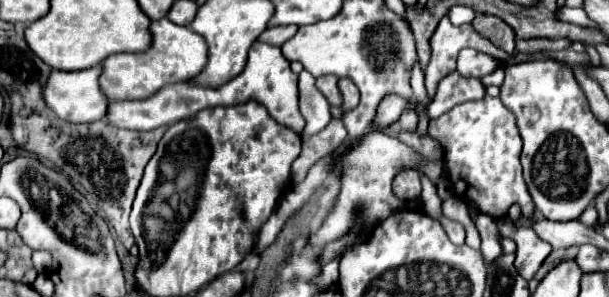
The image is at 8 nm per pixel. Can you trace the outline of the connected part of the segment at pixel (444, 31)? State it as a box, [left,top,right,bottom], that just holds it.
[425,17,509,95]

